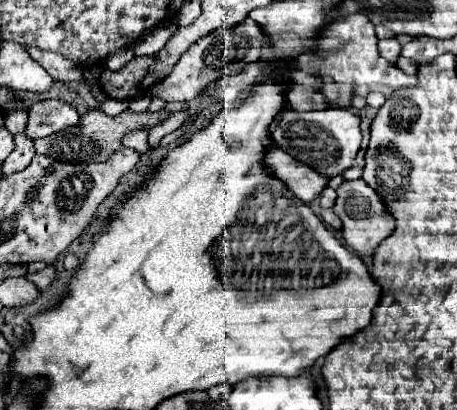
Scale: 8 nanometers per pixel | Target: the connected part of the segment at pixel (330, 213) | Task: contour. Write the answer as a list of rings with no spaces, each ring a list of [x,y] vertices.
[[[323,208],[321,210],[321,219],[329,227],[339,230],[342,227],[340,218],[331,208]]]

